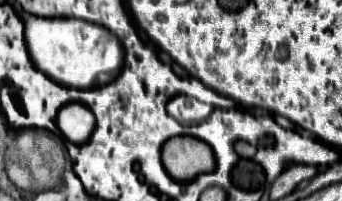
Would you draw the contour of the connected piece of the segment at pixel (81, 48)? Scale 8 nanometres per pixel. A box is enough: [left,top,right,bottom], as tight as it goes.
[25,17,125,89]

